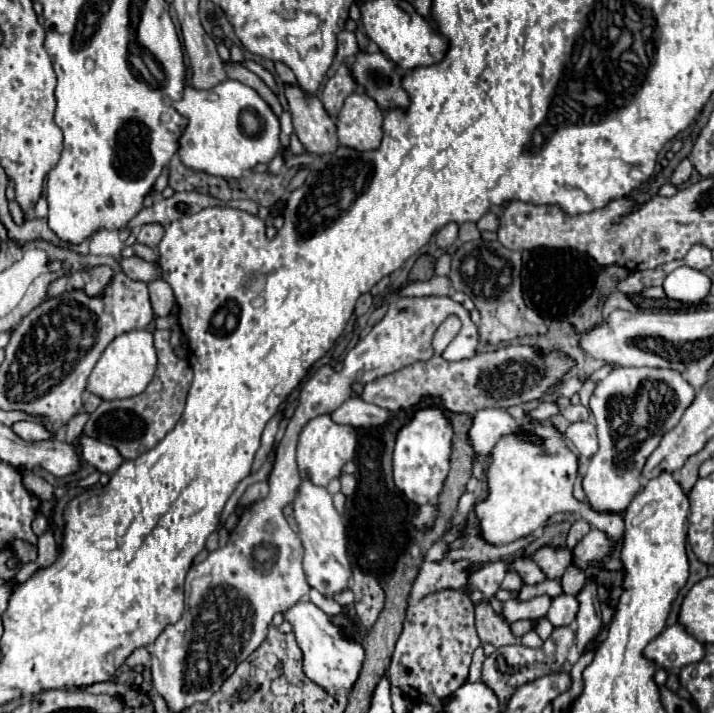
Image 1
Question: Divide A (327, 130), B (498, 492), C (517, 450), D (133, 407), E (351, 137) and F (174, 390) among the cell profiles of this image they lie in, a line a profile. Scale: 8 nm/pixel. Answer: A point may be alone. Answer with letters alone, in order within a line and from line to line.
A
B C
D F
E

